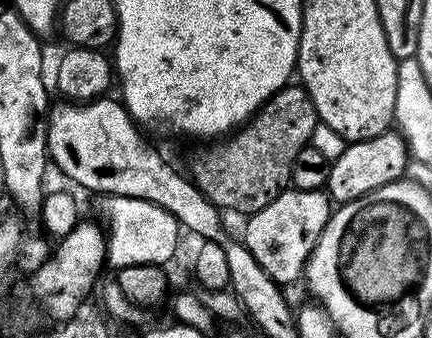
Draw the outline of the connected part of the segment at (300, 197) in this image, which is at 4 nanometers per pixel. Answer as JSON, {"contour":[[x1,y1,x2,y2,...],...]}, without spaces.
{"contour":[[288,187,245,220,242,242,267,276,280,279,291,265,303,270,331,214,332,200,325,190]]}

